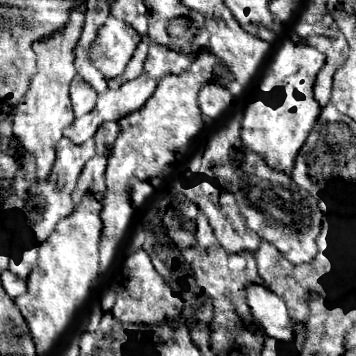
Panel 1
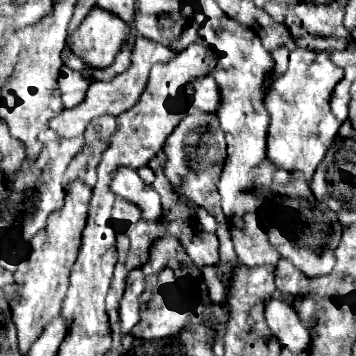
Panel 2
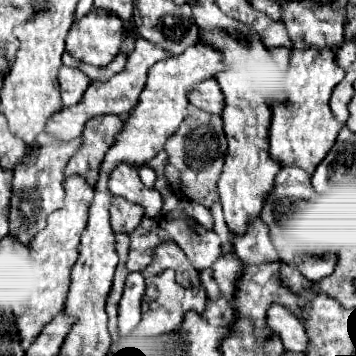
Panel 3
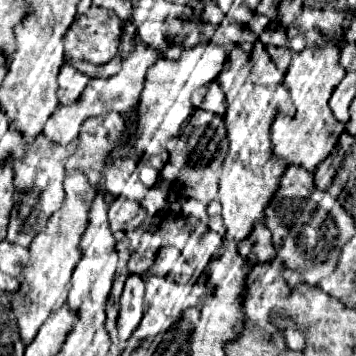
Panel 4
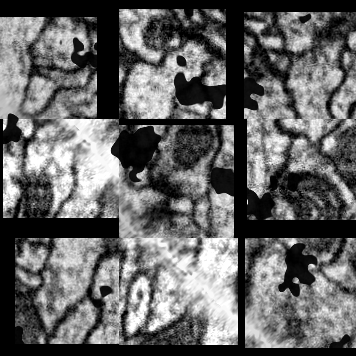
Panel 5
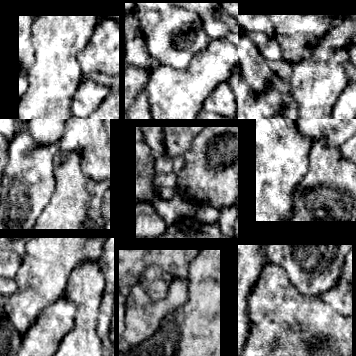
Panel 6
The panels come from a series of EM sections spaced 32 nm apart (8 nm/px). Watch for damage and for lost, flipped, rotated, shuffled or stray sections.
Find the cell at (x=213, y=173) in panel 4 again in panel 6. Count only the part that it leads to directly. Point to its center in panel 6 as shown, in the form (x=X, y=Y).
(x=211, y=170)

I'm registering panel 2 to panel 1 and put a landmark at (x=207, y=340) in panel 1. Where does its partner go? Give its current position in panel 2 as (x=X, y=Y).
(x=223, y=352)

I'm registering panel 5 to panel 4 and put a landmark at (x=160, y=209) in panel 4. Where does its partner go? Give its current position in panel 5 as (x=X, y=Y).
(x=148, y=208)

